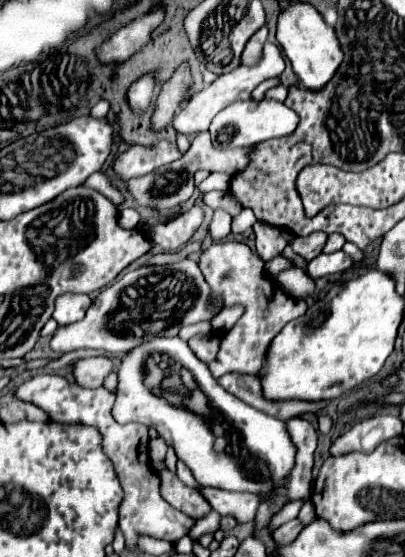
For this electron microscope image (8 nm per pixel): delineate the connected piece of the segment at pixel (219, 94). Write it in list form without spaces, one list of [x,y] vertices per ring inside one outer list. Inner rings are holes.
[[[266,42],[264,46],[264,56],[258,64],[254,66],[244,66],[240,64],[236,70],[228,72],[228,74],[222,74],[218,76],[210,86],[206,86],[204,90],[192,94],[192,98],[188,98],[188,102],[184,104],[184,108],[176,114],[172,126],[178,134],[184,134],[184,136],[192,136],[192,134],[200,134],[200,132],[206,132],[212,118],[224,108],[224,106],[230,106],[232,102],[236,100],[248,100],[252,90],[266,78],[274,78],[274,76],[280,76],[284,70],[284,60],[282,60],[282,54],[278,52],[278,46],[272,44],[272,42]]]

